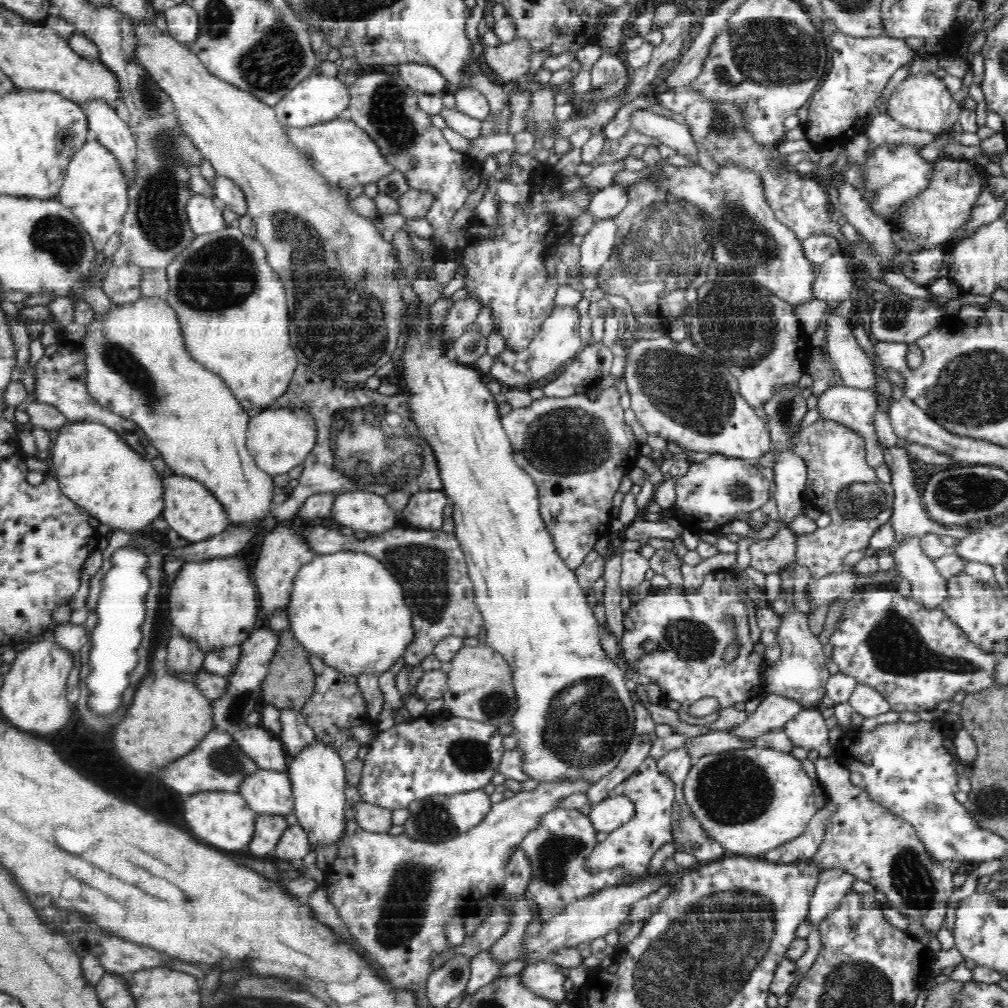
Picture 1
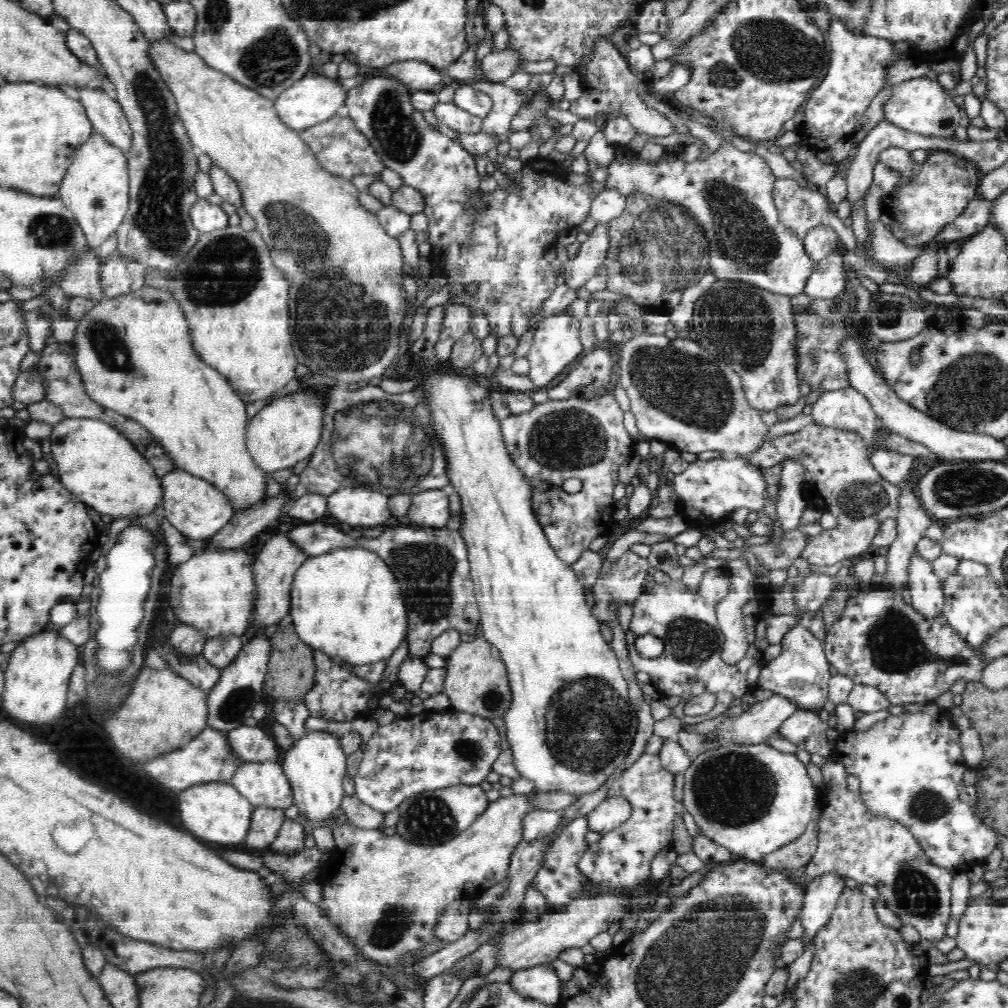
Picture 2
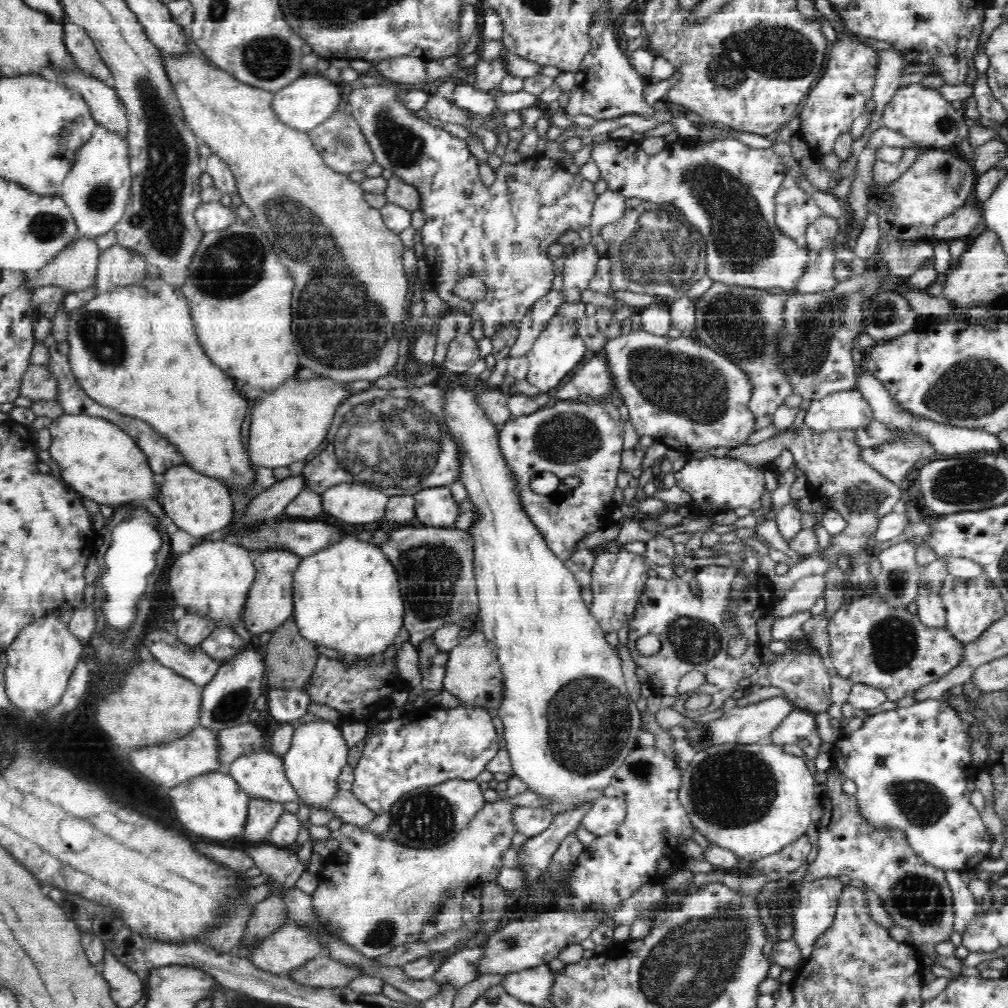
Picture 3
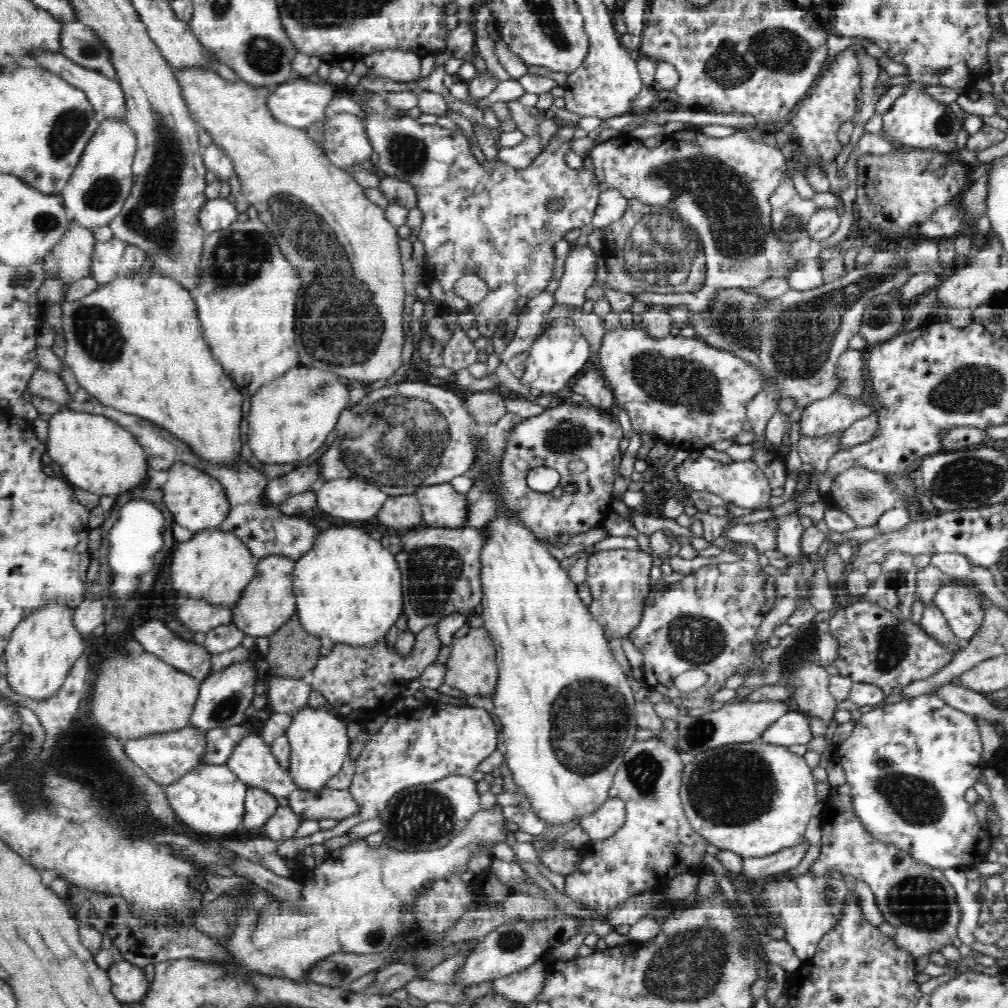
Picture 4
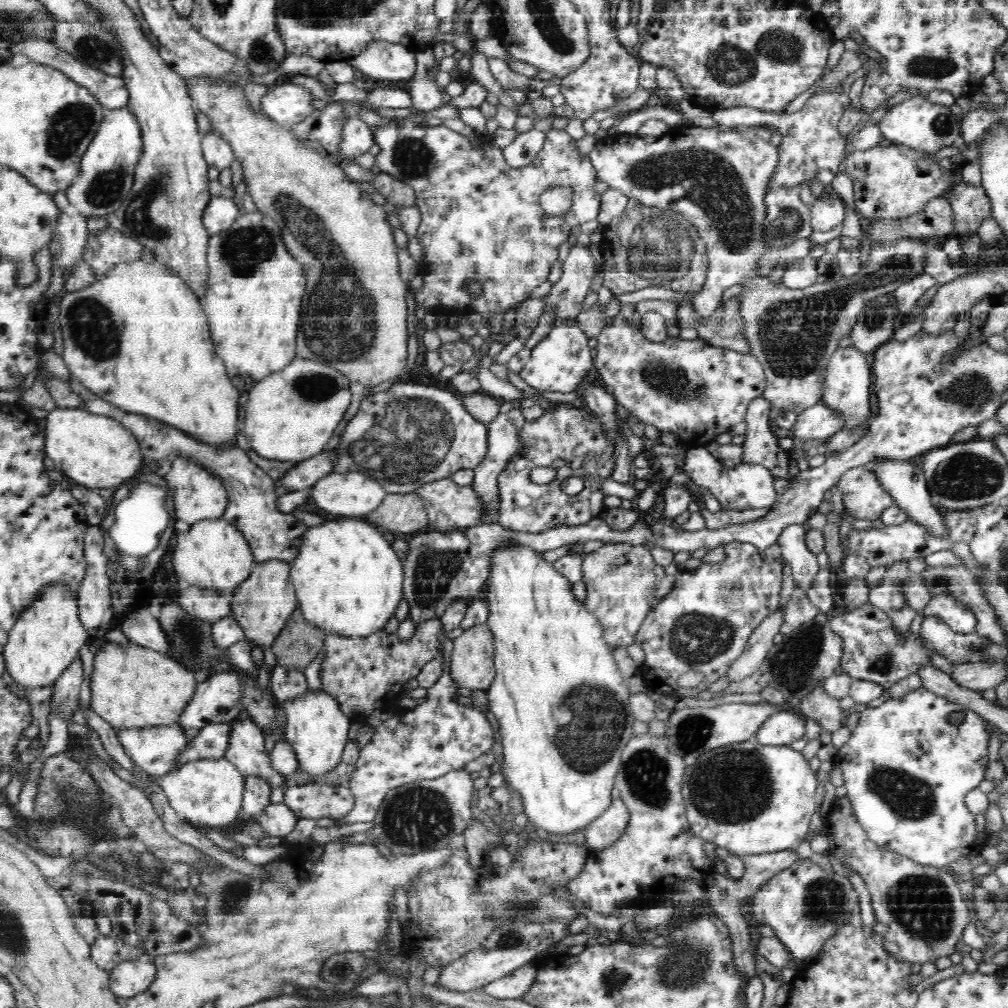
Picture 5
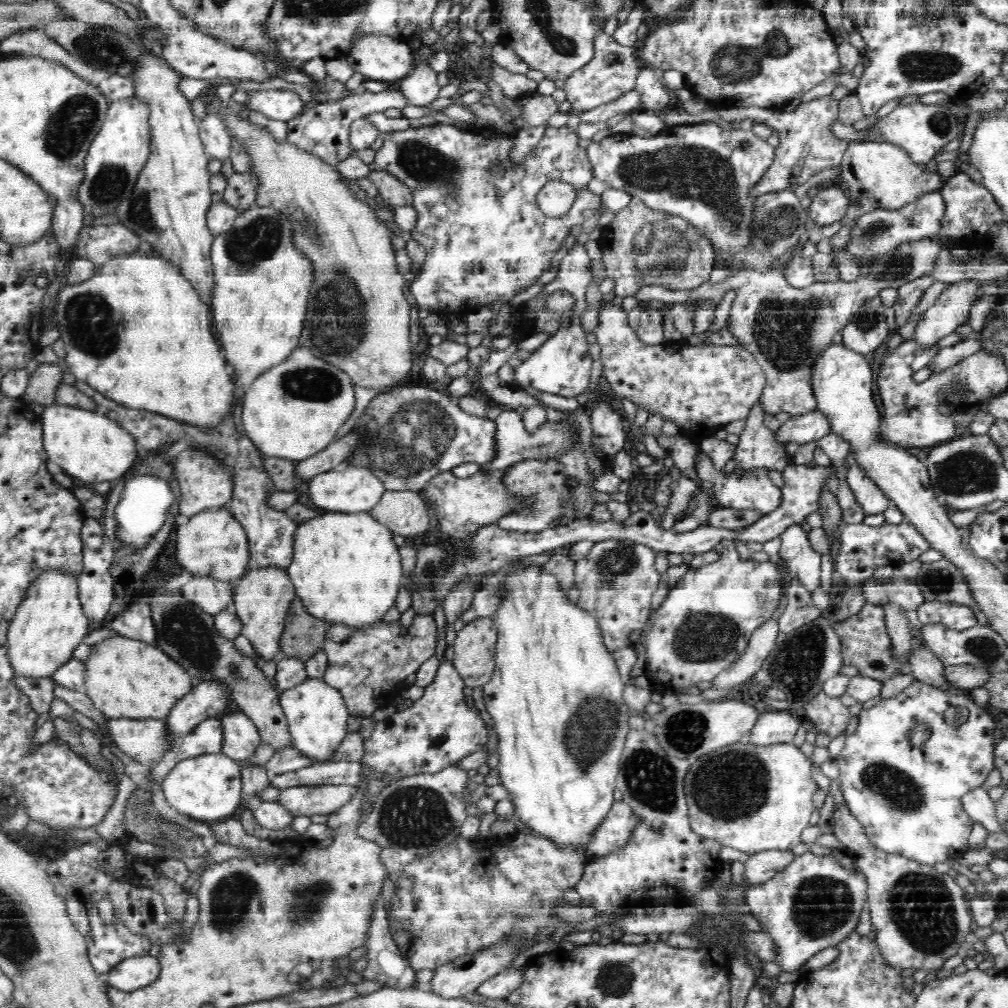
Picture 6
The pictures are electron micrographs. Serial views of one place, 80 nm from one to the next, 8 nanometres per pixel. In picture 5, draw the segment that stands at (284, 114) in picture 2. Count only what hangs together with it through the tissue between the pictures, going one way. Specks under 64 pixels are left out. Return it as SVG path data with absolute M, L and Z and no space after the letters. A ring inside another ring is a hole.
M292 83L271 86L260 98L260 112L279 125L287 127L302 122L314 107L308 89Z

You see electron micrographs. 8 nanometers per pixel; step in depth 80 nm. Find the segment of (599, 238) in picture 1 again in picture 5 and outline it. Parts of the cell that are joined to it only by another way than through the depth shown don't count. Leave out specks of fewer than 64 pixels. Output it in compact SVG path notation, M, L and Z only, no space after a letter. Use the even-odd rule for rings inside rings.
M577 243L570 248L568 256L563 260L562 264L562 277L556 284L553 284L552 290L546 294L543 298L543 312L541 316L554 316L556 319L553 323L555 325L557 321L568 319L574 319L583 312L583 303L586 296L590 291L590 286L595 277L596 264L592 255L590 255L590 249L588 246Z

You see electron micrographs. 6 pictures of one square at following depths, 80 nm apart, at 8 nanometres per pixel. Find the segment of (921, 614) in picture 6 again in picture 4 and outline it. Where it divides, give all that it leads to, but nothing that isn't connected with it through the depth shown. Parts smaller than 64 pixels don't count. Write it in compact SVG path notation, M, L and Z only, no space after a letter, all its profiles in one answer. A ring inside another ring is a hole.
M944 585L934 595L932 603L960 638L972 638L982 624L982 609L962 587Z

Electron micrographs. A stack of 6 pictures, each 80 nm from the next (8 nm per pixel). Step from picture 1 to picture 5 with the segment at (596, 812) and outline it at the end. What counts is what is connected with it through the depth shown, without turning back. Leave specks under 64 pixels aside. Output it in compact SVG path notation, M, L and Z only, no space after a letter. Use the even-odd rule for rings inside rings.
M621 799L613 800L610 808L586 828L587 850L601 851L620 841L630 826L630 816L629 808Z

